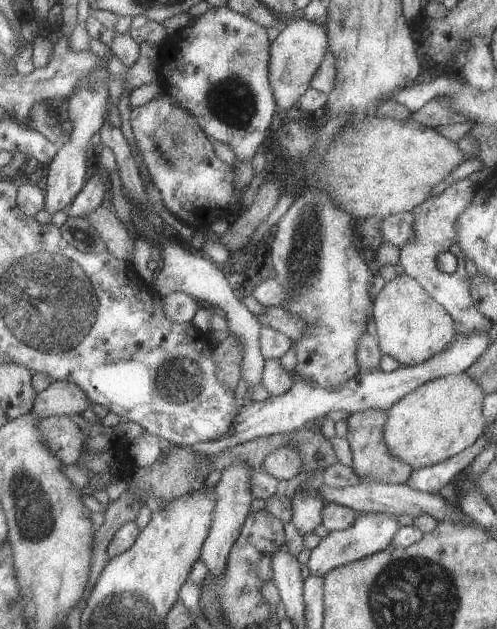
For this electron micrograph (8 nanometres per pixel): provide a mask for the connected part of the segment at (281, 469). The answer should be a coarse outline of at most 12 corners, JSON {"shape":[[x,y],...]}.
{"shape":[[292,444],[262,460],[262,472],[279,481],[300,473],[302,458]]}

